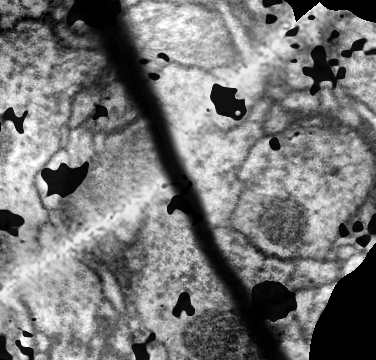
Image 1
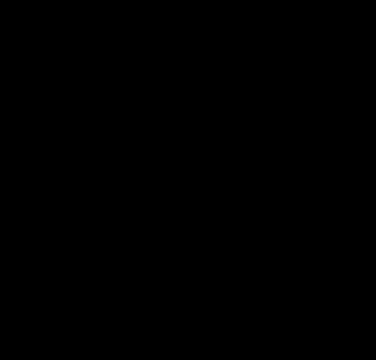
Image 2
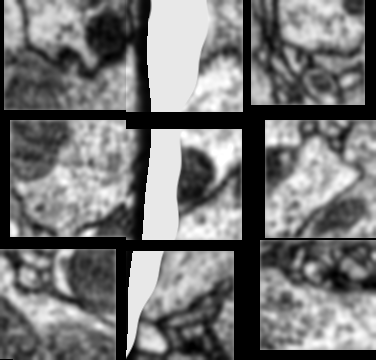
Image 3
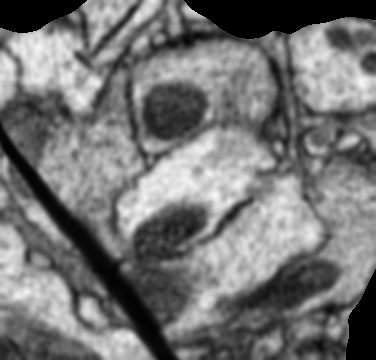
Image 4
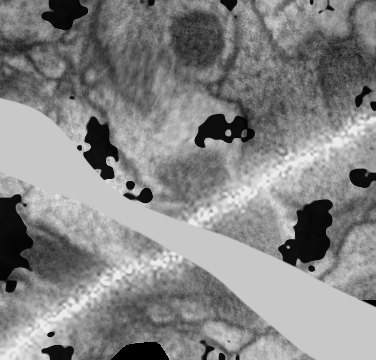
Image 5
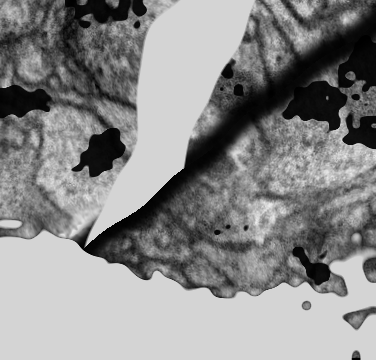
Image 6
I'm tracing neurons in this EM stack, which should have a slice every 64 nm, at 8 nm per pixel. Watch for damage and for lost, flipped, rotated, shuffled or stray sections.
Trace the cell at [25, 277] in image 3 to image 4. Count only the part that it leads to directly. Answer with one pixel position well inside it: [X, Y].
[88, 310]

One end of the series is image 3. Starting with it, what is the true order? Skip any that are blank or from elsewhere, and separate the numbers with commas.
3, 4, 5, 1, 6

